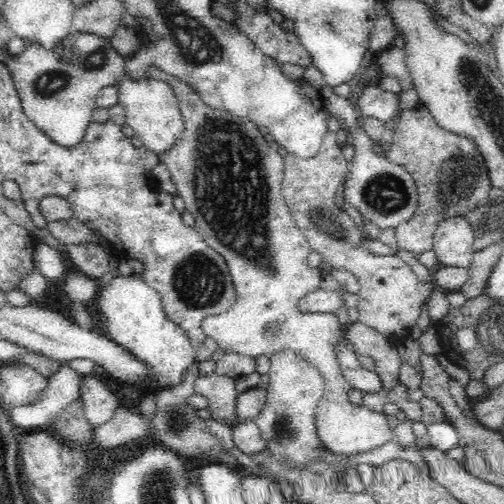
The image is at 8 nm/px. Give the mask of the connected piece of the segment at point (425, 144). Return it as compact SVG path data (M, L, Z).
M422 104L402 114L388 160L408 170L418 188L420 198L416 214L410 218L410 222L396 228L398 246L412 254L434 250L434 234L440 222L470 214L482 200L488 198L492 188L486 160L476 150L474 142L458 138L458 134L448 134Z

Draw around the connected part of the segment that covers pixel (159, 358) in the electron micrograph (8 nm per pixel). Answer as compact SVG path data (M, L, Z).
M116 274L106 286L102 286L96 304L102 312L104 322L108 322L108 336L118 346L140 358L144 364L152 366L152 374L156 374L154 392L158 392L160 388L178 386L188 368L196 364L196 352L186 332L182 330L182 326L166 318L162 296L154 288L150 288L142 278Z

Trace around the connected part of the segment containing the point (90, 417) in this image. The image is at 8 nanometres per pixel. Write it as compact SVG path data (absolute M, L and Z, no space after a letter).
M84 376L80 388L82 388L84 418L94 428L110 422L122 408L120 398L114 394L114 390L108 388L104 376Z

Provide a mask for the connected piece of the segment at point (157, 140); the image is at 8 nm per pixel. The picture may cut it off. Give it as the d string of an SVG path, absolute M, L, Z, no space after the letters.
M124 72L120 76L120 80L116 82L116 86L118 86L120 104L126 110L126 124L134 130L134 136L140 138L144 148L148 148L160 156L160 154L166 154L168 150L172 150L174 146L178 146L178 142L186 134L184 132L186 126L184 126L184 116L178 106L178 98L170 84L164 84L160 80L150 80L150 78L130 80L128 74Z

